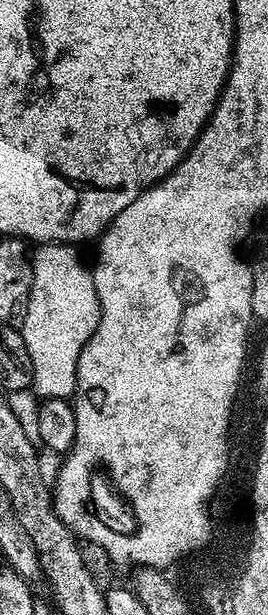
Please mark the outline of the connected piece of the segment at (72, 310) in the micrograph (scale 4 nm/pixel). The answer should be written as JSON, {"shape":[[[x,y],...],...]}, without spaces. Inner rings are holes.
{"shape":[[[43,244],[32,253],[33,285],[27,302],[24,320],[19,327],[23,342],[27,342],[27,354],[31,354],[31,370],[33,371],[32,391],[38,397],[50,400],[63,398],[69,400],[77,390],[77,367],[79,354],[83,354],[83,346],[95,334],[95,326],[101,317],[99,298],[95,294],[95,282],[88,263],[81,261],[78,249],[72,244]]]}

